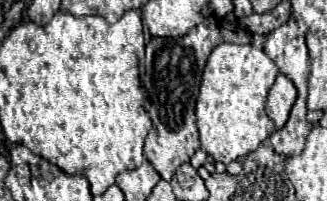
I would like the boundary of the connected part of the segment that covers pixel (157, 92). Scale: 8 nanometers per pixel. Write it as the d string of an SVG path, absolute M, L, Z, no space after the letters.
M210 16L182 38L152 38L146 44L146 80L142 82L146 88L144 110L152 118L152 130L144 142L144 156L164 180L170 180L174 176L174 170L182 162L190 162L192 154L200 150L194 114L198 88L210 52L224 42L248 44L252 38L246 30L242 30L242 26L232 24L224 18Z

